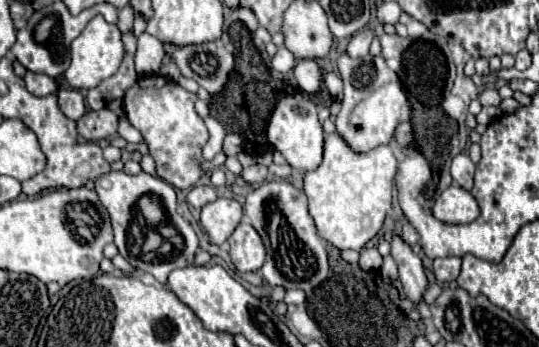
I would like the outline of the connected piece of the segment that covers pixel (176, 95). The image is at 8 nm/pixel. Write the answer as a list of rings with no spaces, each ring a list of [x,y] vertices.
[[[162,75],[140,77],[124,95],[124,111],[128,121],[142,133],[150,155],[156,161],[156,173],[176,189],[194,187],[204,173],[202,147],[208,141],[208,129],[194,111],[196,95],[182,89],[176,81]]]

